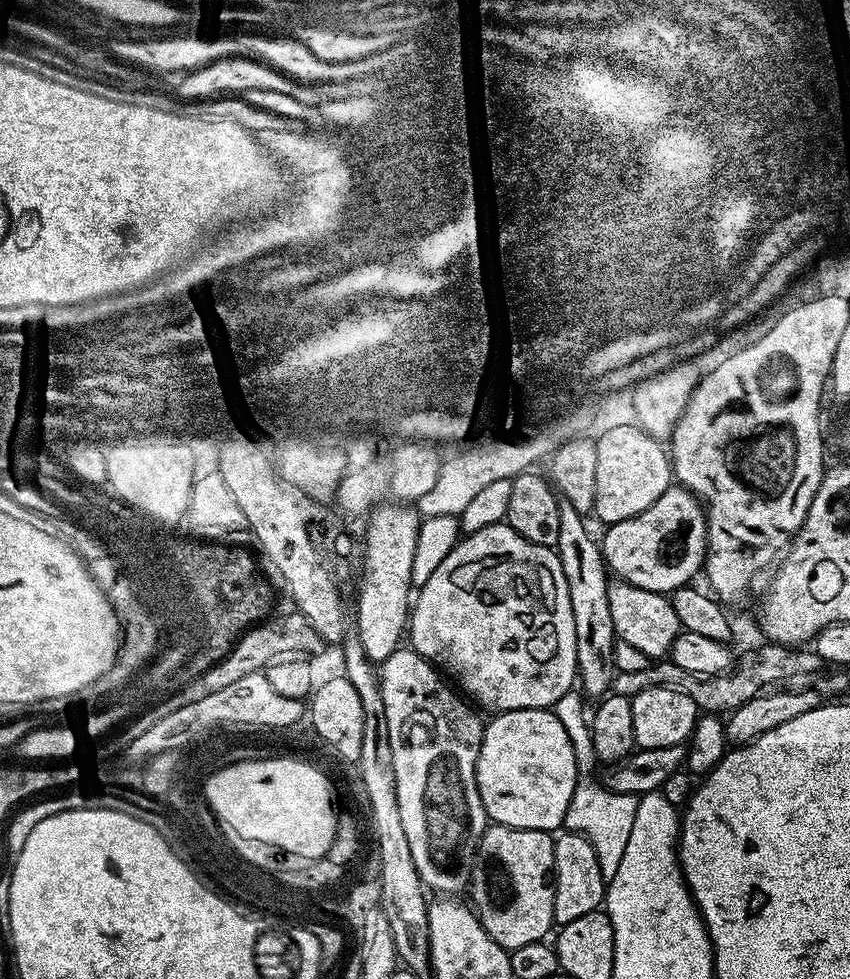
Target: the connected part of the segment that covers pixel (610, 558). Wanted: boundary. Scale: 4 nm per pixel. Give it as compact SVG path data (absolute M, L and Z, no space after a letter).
M678 484L668 487L659 496L658 500L652 503L642 514L609 525L605 532L600 547L607 569L619 579L627 581L628 584L651 592L671 594L689 585L696 572L698 574L703 569L704 559L707 556L706 510L696 496L693 496L687 488L682 488Z

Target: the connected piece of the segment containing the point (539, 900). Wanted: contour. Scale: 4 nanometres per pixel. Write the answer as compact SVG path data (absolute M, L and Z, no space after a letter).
M489 823L482 834L478 845L478 860L480 856L480 873L475 873L471 885L471 903L480 918L480 925L486 934L498 946L506 949L526 946L529 942L538 942L547 937L547 932L554 928L554 840L547 832L530 830L529 828L511 828L505 824Z

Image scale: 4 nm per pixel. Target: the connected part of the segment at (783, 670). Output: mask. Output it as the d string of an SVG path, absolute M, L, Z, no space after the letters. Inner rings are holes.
M764 642L761 648L748 652L735 661L734 667L723 676L695 676L682 666L671 662L652 662L642 670L616 672L614 692L617 696L634 697L642 690L669 688L686 694L704 714L730 714L738 706L750 702L750 698L762 698L762 694L783 692L799 676L808 676L823 667L823 660L814 650L801 650L796 646ZM808 651L808 652L804 652Z

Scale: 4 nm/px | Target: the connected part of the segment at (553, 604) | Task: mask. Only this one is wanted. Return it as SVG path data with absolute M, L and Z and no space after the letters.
M506 522L491 524L477 532L467 533L457 541L454 550L450 550L450 554L446 554L446 558L442 558L438 570L434 570L434 574L430 574L430 579L415 593L414 603L410 608L410 638L411 634L410 647L412 651L436 665L445 677L451 678L455 687L469 701L475 702L481 709L483 709L482 707L489 708L489 713L492 714L522 710L523 708L551 709L563 695L573 691L572 683L575 685L578 680L574 612L571 610L570 590L567 589L560 557L553 549L538 546L534 542L522 538L522 534L518 534Z

